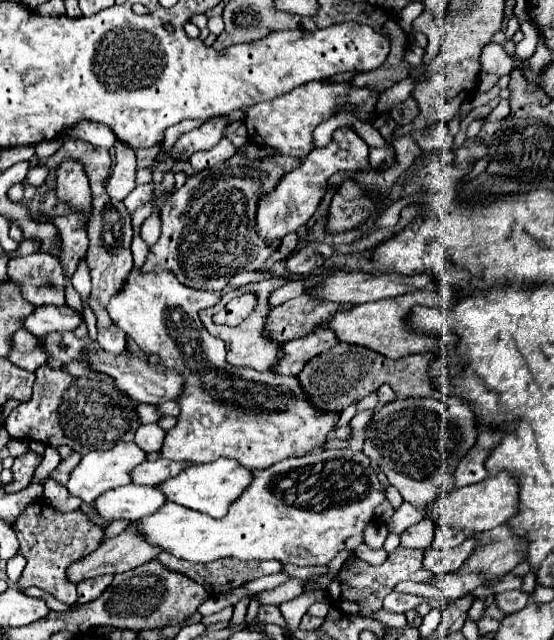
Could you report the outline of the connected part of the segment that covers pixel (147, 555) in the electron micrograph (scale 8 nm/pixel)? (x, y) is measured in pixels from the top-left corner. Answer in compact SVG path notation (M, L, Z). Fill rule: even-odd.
M123 531L121 535L101 543L97 547L97 551L91 551L89 555L85 555L83 559L75 561L69 565L67 569L67 581L69 583L81 583L99 575L117 575L117 573L125 573L129 569L135 569L143 563L153 561L159 555L159 551L155 547L149 547L149 543L145 543L145 539L141 539L141 535L133 535L133 531Z

